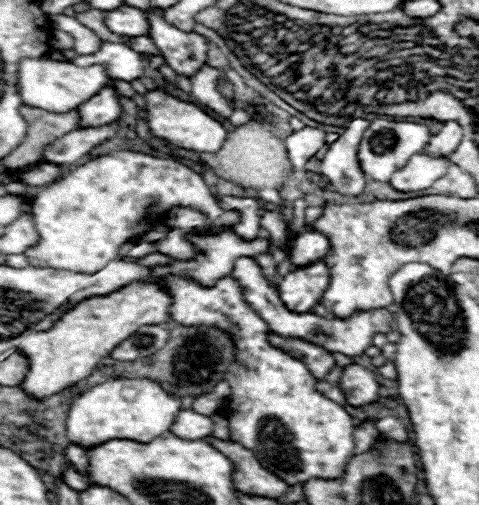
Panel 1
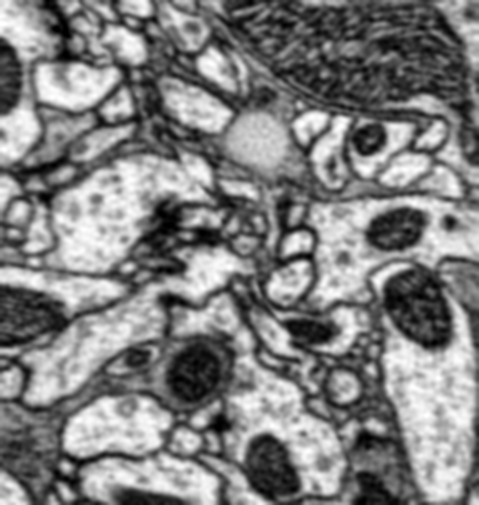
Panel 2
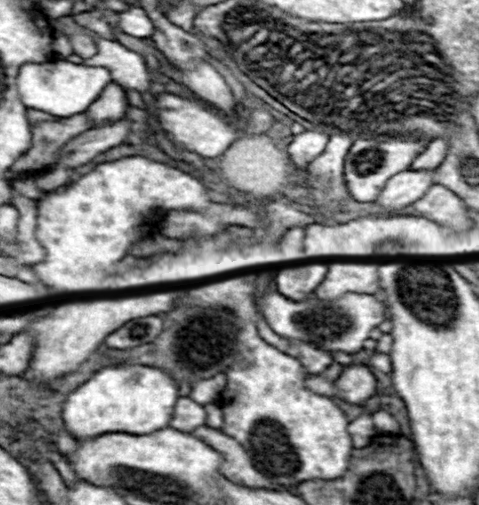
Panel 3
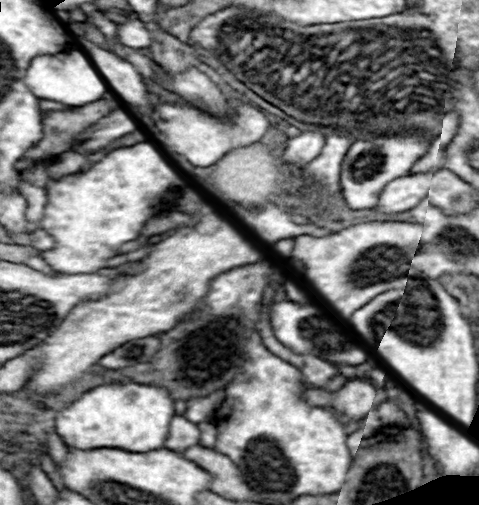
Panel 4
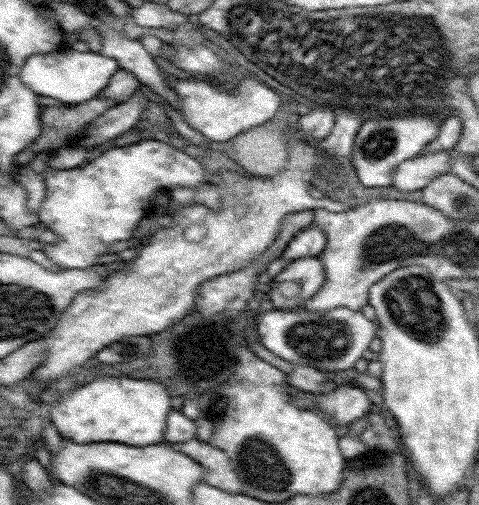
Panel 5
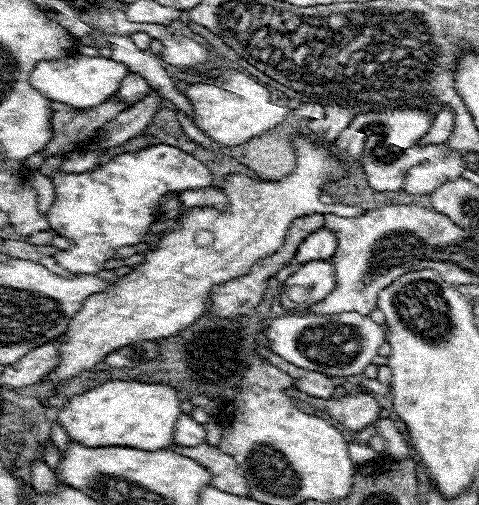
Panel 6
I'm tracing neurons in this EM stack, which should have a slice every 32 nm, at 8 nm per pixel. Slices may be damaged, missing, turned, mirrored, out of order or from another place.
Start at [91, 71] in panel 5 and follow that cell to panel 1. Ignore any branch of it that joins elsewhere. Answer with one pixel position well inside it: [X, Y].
[59, 87]

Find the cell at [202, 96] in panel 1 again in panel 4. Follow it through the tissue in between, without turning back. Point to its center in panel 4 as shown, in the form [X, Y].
[192, 84]

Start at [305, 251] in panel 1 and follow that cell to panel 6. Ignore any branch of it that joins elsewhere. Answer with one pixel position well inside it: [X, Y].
[323, 244]

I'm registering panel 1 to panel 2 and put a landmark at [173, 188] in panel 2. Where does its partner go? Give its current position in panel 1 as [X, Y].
[157, 187]

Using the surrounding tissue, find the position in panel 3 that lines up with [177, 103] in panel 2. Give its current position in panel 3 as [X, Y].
[174, 124]

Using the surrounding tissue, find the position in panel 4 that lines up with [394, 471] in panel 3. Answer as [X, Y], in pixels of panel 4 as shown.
[400, 461]

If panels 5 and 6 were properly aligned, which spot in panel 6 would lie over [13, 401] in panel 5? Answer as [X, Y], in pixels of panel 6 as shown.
[23, 406]

